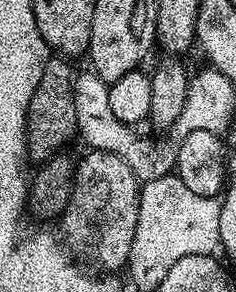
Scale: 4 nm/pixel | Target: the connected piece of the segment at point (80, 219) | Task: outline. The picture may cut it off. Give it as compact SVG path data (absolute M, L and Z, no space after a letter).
M93 149L85 152L87 155L82 160L78 159L74 169L74 185L67 207L60 216L62 223L61 238L75 260L81 261L87 268L98 273L118 273L127 266L129 250L132 249L133 234L136 233L137 213L140 210L140 181L136 173L120 157L111 151L96 151Z

